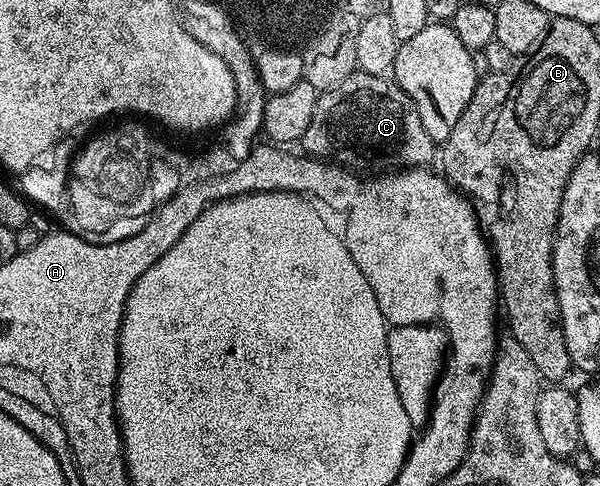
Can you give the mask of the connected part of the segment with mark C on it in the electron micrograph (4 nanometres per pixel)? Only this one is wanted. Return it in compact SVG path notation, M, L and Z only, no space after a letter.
M354 73L342 84L317 96L311 125L299 144L304 154L352 169L357 173L381 173L386 169L425 167L433 159L433 138L419 121L419 109L392 78Z

